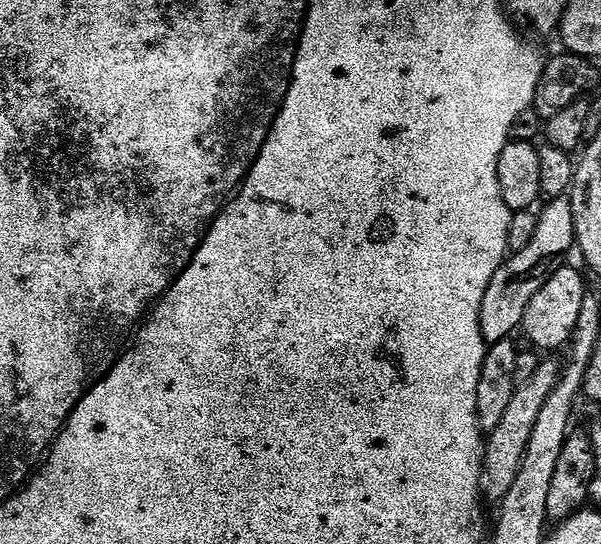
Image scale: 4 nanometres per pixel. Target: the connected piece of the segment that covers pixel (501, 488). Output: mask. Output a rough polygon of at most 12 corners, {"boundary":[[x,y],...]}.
{"boundary":[[545,357],[511,391],[484,447],[480,493],[503,500],[518,476],[561,363]]}

